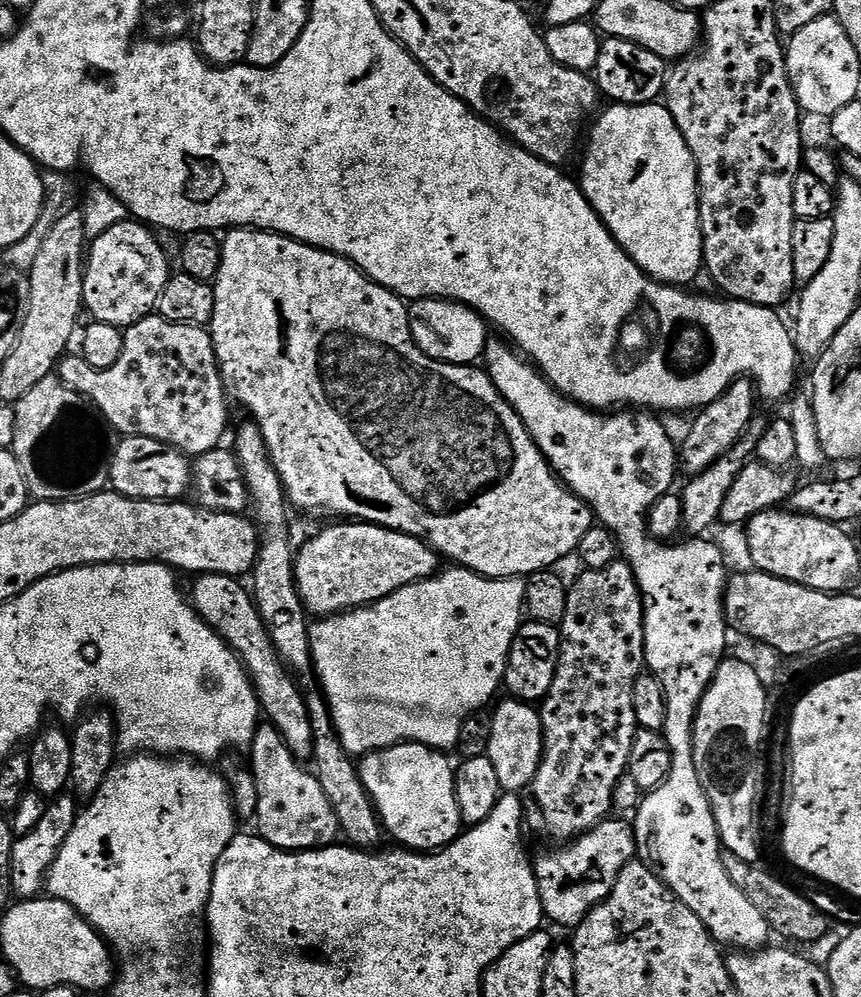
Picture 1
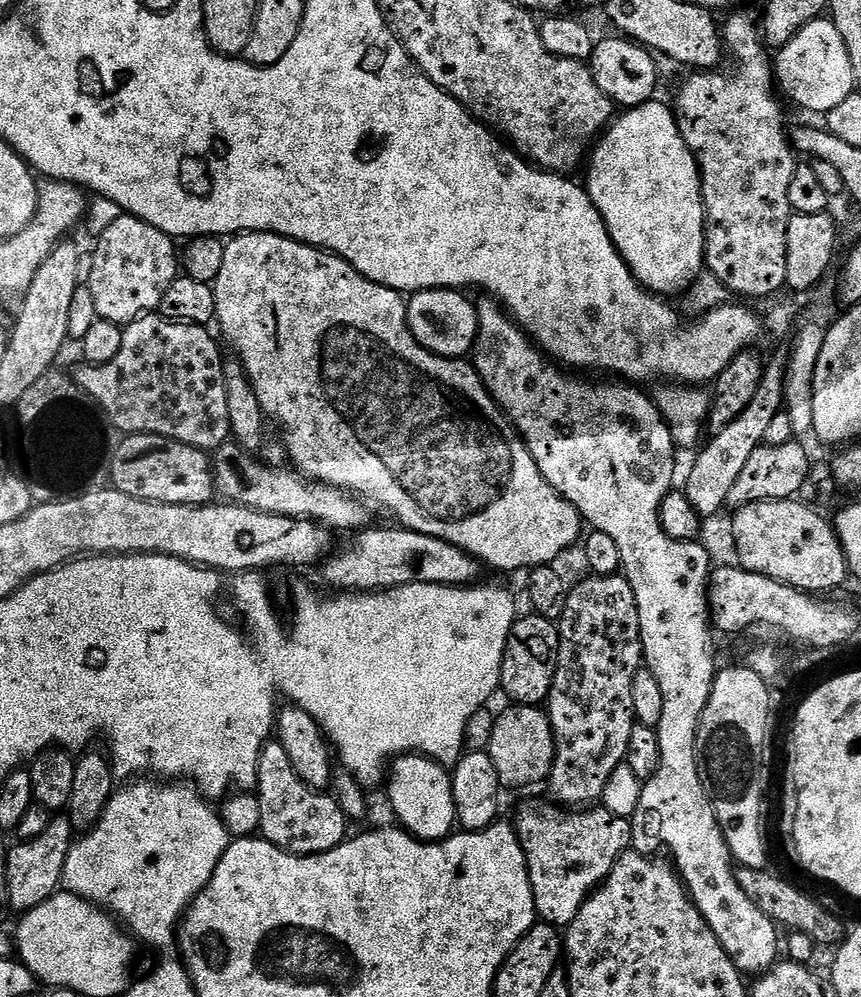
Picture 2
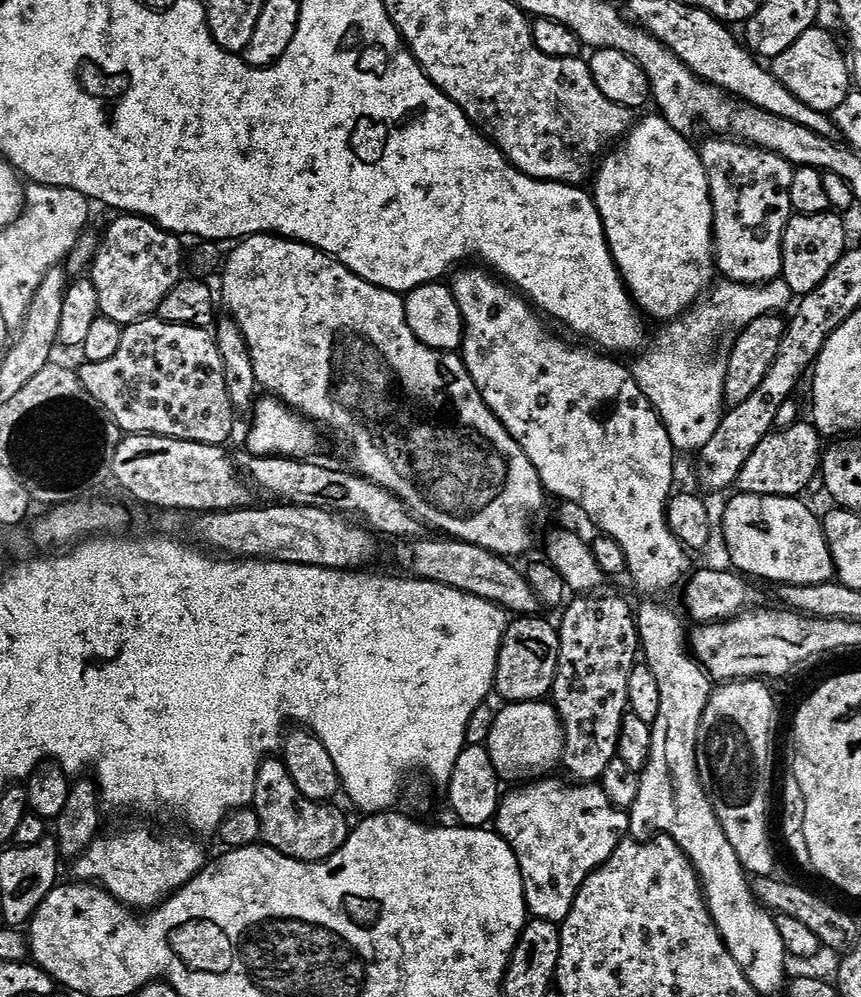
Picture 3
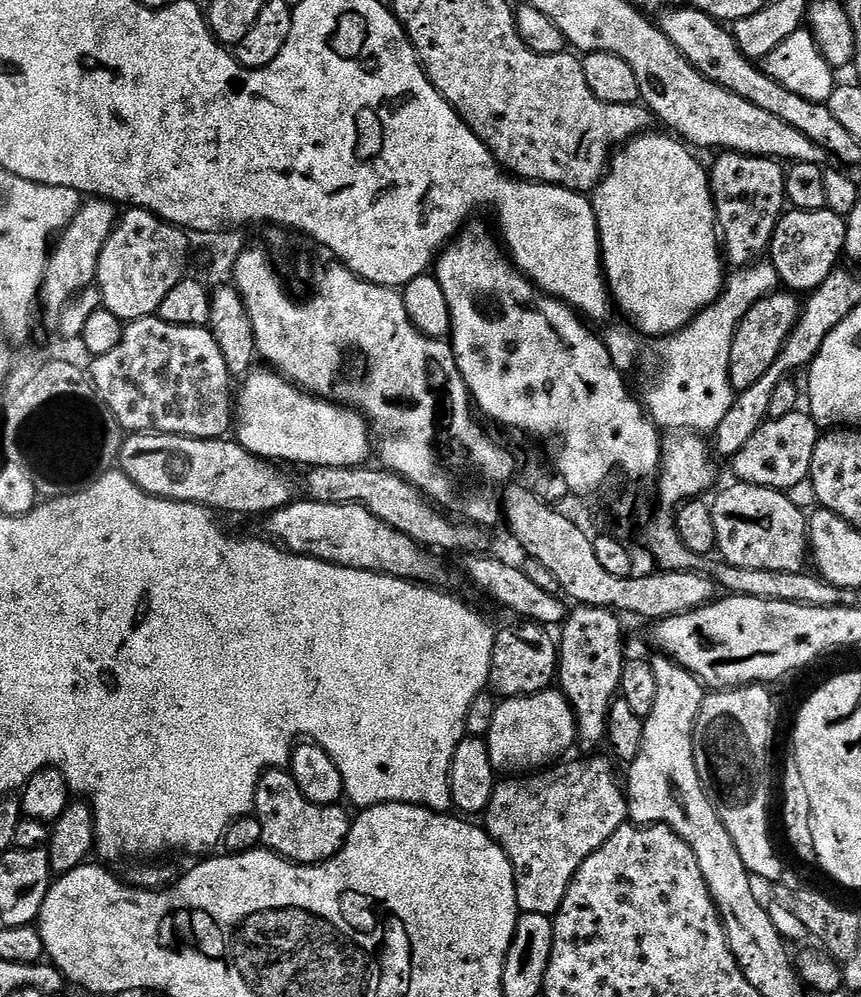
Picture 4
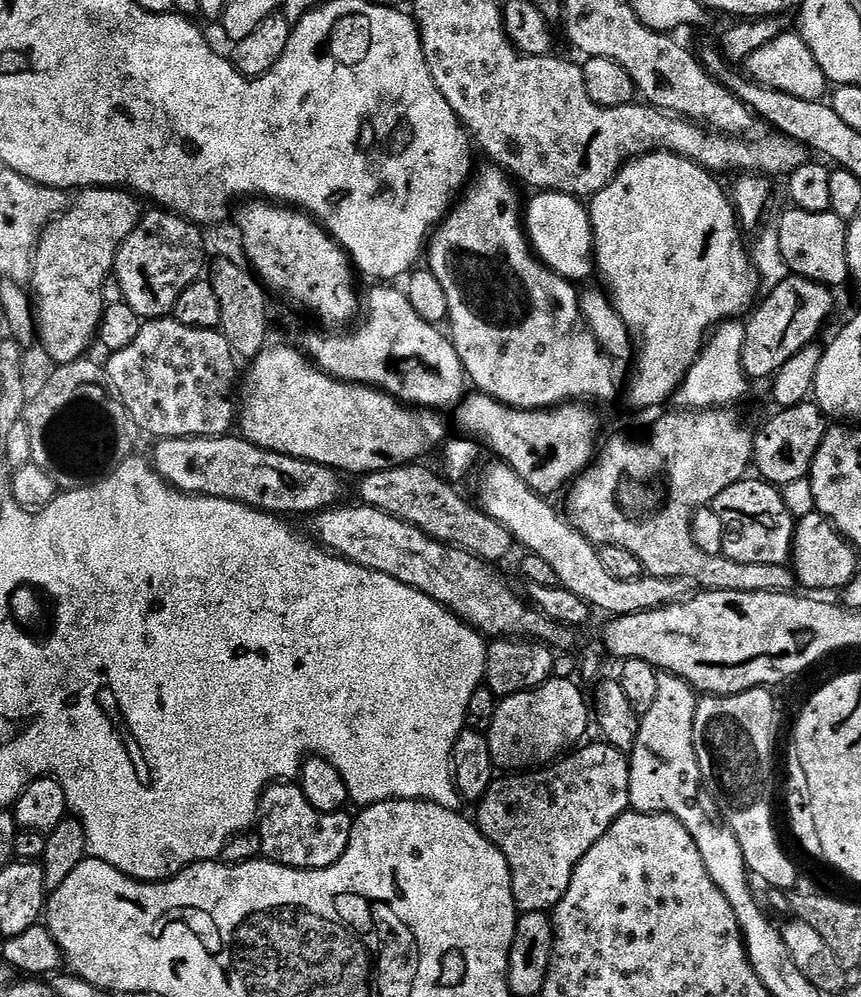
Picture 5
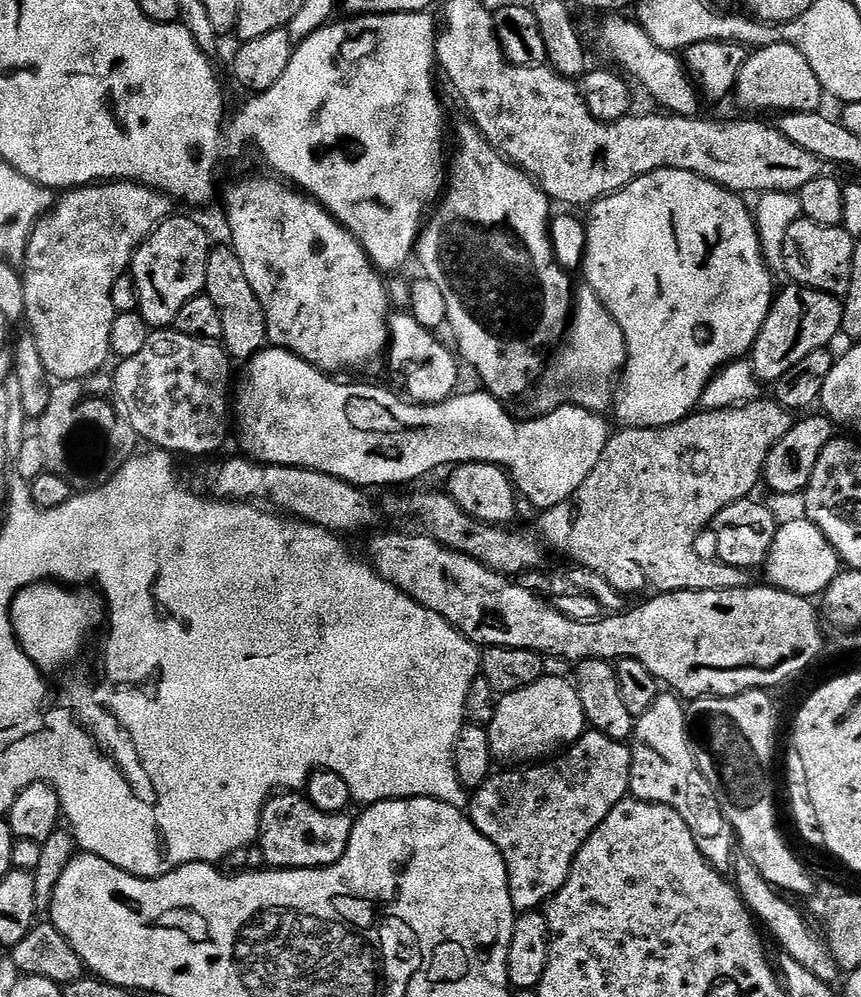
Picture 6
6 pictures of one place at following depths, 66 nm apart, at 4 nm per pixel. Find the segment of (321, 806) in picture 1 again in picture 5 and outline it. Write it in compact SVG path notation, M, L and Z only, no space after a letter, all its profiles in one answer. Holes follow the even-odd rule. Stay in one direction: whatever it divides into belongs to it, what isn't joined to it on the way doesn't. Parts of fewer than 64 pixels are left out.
M277 782L264 789L260 797L258 833L261 836L262 856L287 868L304 868L316 872L334 866L350 846L353 817L347 811L323 812L306 802L306 794L296 782Z

